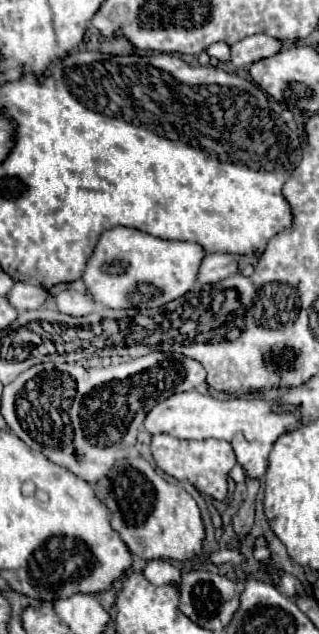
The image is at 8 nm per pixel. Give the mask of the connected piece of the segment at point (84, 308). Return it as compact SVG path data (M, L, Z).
M74 290L60 292L56 296L56 304L58 304L60 312L70 314L70 316L86 316L86 314L94 312L94 306L96 306L88 296L74 292Z

